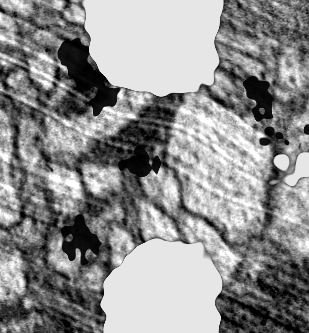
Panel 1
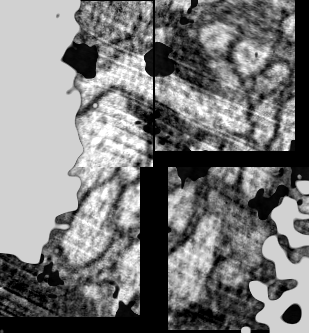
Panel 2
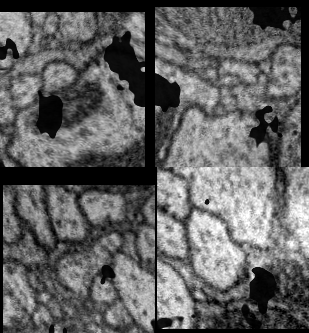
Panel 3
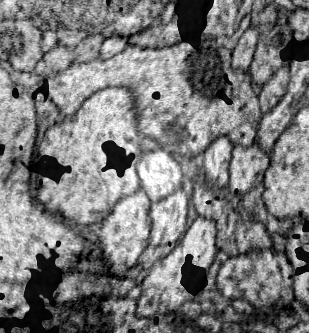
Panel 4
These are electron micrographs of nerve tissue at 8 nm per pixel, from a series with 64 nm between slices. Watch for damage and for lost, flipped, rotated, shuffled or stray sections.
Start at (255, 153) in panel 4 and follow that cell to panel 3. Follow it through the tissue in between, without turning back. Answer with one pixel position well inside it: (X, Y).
(70, 225)

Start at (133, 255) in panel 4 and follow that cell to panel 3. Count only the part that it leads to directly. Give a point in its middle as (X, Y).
(221, 263)

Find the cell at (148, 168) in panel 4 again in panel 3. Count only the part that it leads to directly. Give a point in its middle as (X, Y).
(165, 188)

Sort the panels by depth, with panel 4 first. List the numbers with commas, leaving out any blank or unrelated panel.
4, 2, 1, 3

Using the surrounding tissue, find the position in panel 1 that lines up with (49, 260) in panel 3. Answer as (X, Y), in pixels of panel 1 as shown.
(46, 244)

